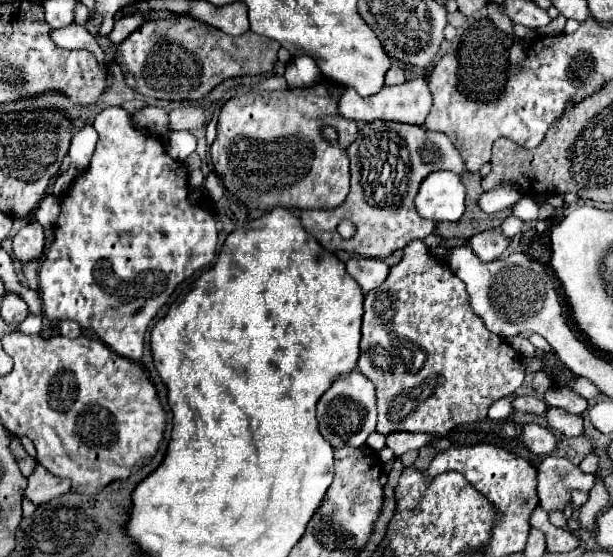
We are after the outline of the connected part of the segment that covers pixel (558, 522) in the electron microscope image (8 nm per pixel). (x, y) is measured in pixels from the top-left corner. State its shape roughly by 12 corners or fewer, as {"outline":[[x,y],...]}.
{"outline":[[552,511],[549,521],[554,526],[577,537],[573,529],[569,529],[564,512]]}

